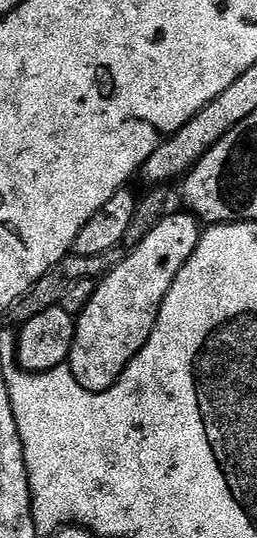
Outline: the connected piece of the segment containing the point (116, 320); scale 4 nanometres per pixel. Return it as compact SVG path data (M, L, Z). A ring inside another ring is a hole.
M189 212L168 216L160 220L160 224L156 224L156 228L152 228L152 232L148 232L148 236L144 236L144 240L140 240L140 244L136 244L134 250L127 253L125 260L119 266L112 268L110 273L98 282L92 300L88 300L82 313L77 315L74 343L68 359L72 376L76 376L78 383L88 392L99 394L112 388L112 384L116 384L124 368L128 368L136 352L144 348L148 336L152 336L152 328L158 319L160 304L164 304L164 296L168 296L168 288L172 288L172 280L176 280L180 268L184 268L192 252L196 252L198 241L202 238L202 231L203 227L199 219Z

